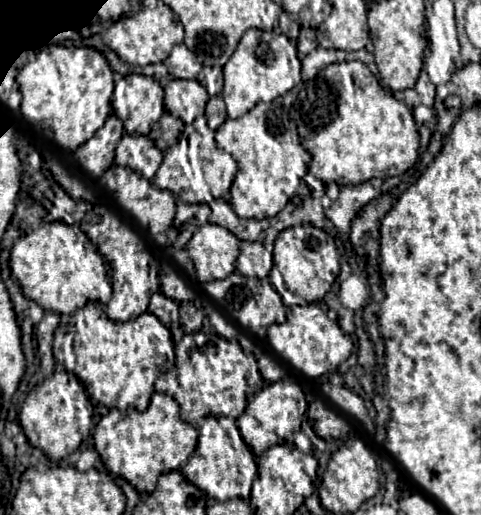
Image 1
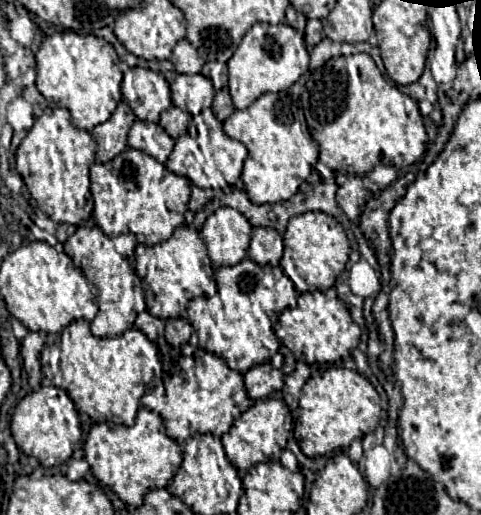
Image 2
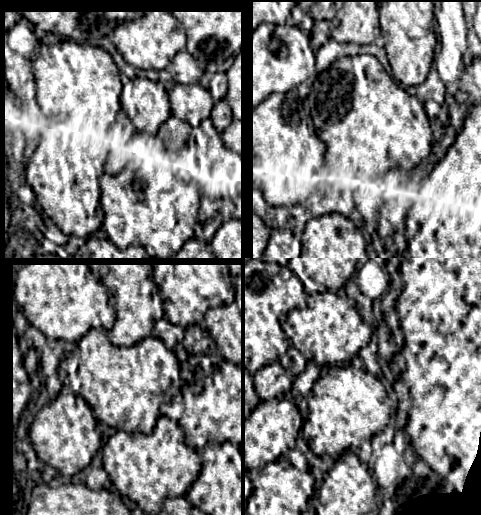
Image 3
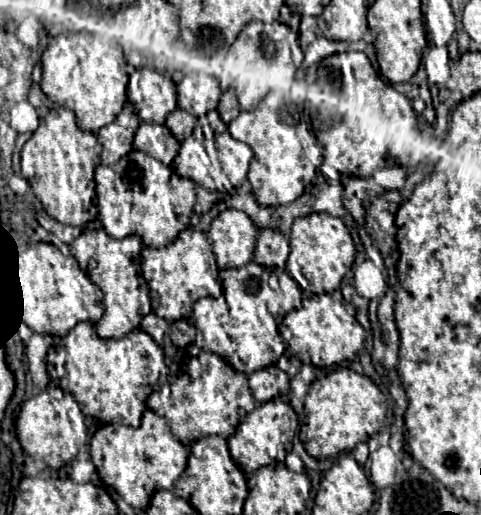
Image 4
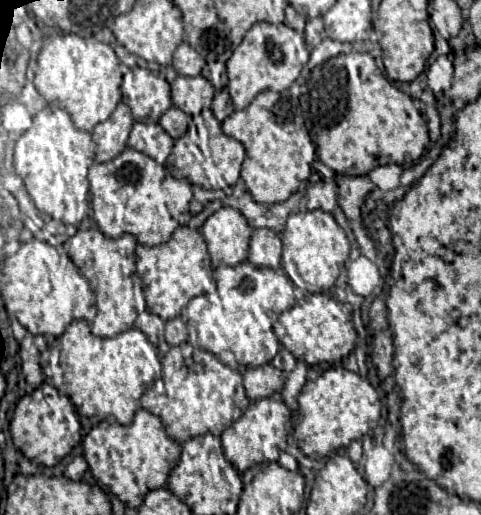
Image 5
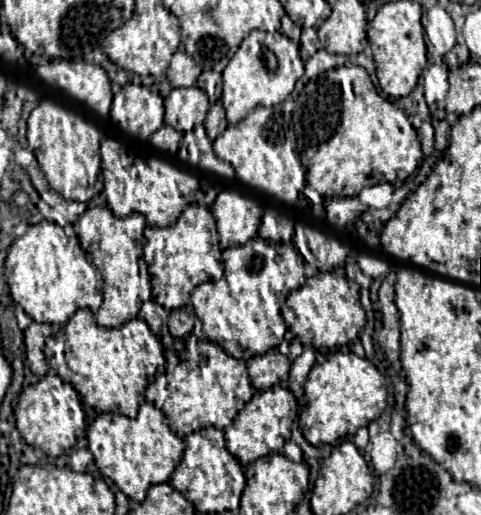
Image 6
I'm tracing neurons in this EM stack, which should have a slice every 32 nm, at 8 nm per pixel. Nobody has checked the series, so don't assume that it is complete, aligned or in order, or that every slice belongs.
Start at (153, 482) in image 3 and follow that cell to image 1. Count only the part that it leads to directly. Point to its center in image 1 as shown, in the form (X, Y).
(143, 444)

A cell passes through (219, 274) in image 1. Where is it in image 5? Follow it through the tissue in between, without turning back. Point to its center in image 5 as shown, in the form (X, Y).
(228, 234)

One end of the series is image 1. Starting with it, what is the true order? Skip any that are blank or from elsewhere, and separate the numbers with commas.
1, 3, 2, 4, 6, 5

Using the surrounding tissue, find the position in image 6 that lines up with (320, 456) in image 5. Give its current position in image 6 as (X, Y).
(325, 445)

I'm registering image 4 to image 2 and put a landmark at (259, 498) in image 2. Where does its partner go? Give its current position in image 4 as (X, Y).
(265, 500)

